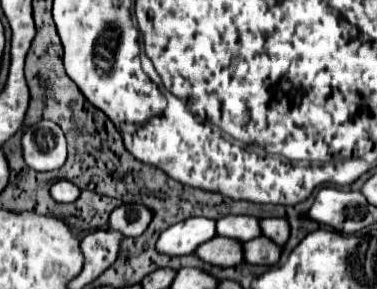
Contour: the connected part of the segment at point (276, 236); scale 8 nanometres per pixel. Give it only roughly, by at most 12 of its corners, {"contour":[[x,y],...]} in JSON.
{"contour":[[285,218],[261,220],[261,230],[279,246],[289,240]]}

